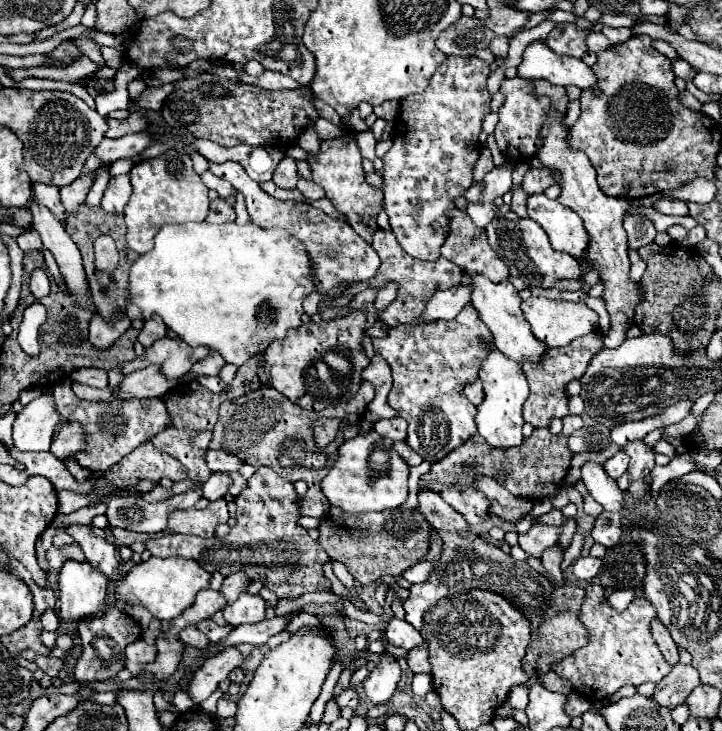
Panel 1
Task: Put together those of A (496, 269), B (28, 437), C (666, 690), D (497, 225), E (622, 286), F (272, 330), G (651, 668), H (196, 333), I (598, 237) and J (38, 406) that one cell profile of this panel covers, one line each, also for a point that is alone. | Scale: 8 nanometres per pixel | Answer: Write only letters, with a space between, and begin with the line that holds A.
A
B J
C
D
E I
F H
G

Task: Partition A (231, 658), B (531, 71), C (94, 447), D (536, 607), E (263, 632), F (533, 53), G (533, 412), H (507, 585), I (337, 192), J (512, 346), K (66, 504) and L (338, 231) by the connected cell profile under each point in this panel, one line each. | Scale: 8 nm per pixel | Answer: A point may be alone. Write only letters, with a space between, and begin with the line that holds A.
A
B F
C
D H
E
G
I
J
K
L

